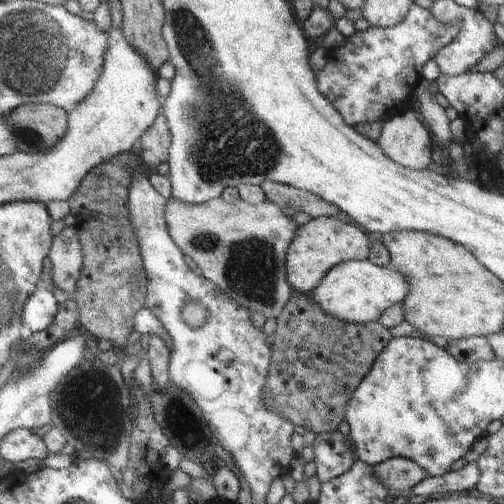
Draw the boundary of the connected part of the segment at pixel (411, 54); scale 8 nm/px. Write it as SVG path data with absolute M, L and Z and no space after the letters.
M413 2L410 10L406 13L404 20L401 20L393 27L368 27L363 31L355 31L350 37L346 37L344 44L330 48L326 53L326 65L321 71L317 71L317 84L320 92L332 100L334 108L340 112L344 120L353 127L359 122L372 122L379 118L384 121L396 113L406 110L411 98L416 92L419 83L422 82L422 66L435 58L435 54L450 44L460 32L461 24L458 21L453 23L440 22L430 9L420 7Z

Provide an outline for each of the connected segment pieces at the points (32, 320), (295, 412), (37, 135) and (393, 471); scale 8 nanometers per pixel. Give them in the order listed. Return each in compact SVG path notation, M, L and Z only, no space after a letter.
M42 287L27 300L23 323L33 333L48 328L56 316L59 303L51 289Z
M294 292L277 316L270 368L263 386L265 407L293 425L318 433L336 431L356 387L392 338L379 321L349 323L325 313L310 294Z
M24 103L22 107L18 107L6 117L3 117L1 122L6 123L11 128L18 150L25 153L42 153L51 149L67 134L67 128L69 127L68 111L48 103Z
M392 457L376 466L373 474L389 490L404 490L408 492L415 484L425 479L427 474L414 461Z

